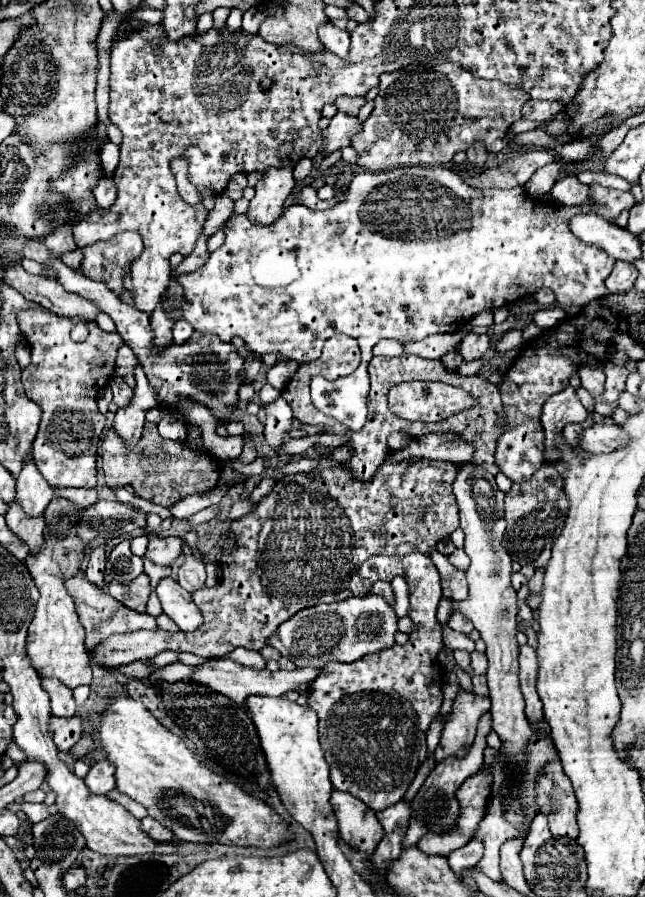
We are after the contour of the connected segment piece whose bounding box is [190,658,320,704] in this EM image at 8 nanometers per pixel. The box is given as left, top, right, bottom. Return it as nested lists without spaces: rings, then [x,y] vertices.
[[[220,658],[220,660],[208,660],[200,666],[194,666],[194,672],[190,674],[190,682],[196,682],[200,686],[206,686],[218,694],[228,696],[230,700],[234,700],[236,704],[242,704],[248,696],[280,696],[288,690],[294,690],[300,684],[312,684],[314,676],[318,676],[320,670],[316,668],[298,668],[292,672],[286,670],[278,670],[278,672],[270,672],[270,670],[254,670],[248,666],[242,666],[234,660],[228,658]]]

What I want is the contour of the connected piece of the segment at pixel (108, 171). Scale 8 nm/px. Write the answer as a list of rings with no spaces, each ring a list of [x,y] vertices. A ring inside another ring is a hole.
[[[108,142],[106,148],[102,148],[100,152],[100,162],[102,162],[102,168],[104,168],[104,174],[106,176],[112,176],[112,172],[116,170],[118,166],[118,156],[120,156],[120,150],[116,144]]]

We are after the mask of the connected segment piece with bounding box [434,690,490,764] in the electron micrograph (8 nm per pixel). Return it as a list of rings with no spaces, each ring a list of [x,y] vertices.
[[[464,690],[458,692],[458,696],[454,700],[452,716],[446,722],[444,732],[442,732],[442,740],[434,752],[436,764],[446,762],[450,756],[456,756],[456,758],[466,756],[470,744],[474,742],[478,720],[488,710],[490,710],[488,696],[468,694]]]

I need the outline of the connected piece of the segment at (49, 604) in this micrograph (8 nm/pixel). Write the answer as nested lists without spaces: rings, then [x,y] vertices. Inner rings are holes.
[[[54,498],[44,512],[46,528],[44,528],[44,544],[38,556],[28,556],[24,560],[34,584],[40,592],[40,600],[36,604],[34,620],[28,628],[26,650],[28,658],[34,668],[42,676],[54,676],[62,680],[68,688],[76,688],[80,684],[90,684],[92,670],[90,670],[90,654],[86,654],[84,646],[84,628],[76,614],[74,598],[64,588],[64,582],[82,570],[84,554],[88,544],[78,538],[78,522],[84,508],[76,506],[66,498]]]

